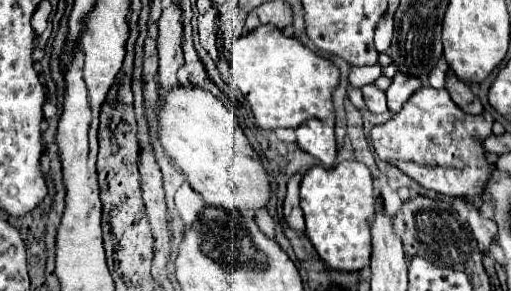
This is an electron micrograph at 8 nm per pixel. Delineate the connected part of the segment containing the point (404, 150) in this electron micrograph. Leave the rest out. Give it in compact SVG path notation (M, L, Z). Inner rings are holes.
M423 86L403 104L399 114L395 114L385 124L373 126L371 142L375 154L381 160L397 166L403 174L413 178L423 188L435 190L443 196L457 196L457 198L465 198L467 202L473 202L483 194L483 188L487 186L487 180L491 176L491 164L487 162L487 152L483 150L483 140L491 136L491 126L493 126L493 116L487 110L483 110L477 116L467 114L451 100L445 88L437 90L433 86Z

